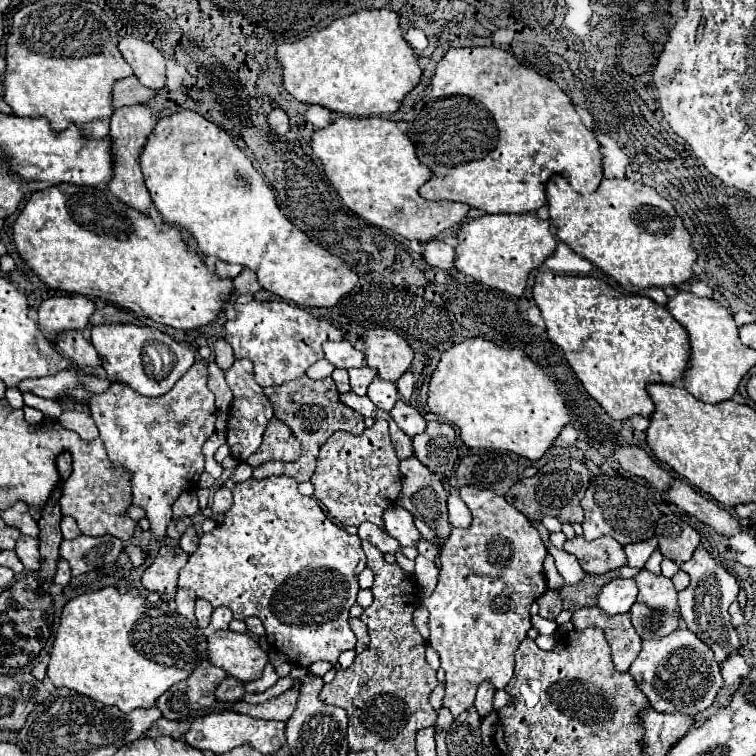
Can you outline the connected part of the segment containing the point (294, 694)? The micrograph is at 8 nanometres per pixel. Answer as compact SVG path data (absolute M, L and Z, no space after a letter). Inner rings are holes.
M290 689L290 691L286 691L286 693L282 693L274 699L268 699L260 705L252 705L252 703L246 703L246 701L236 701L236 703L230 703L226 709L236 711L236 713L246 713L246 715L256 717L256 719L286 721L294 713L296 699L298 699L298 691Z

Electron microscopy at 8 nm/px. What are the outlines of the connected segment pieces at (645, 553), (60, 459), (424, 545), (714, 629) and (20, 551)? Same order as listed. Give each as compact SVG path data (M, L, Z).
M652 537L648 541L642 541L642 543L632 543L632 545L626 545L624 547L624 553L628 557L628 565L634 567L634 569L642 569L644 563L648 561L648 557L652 555L652 551L658 547L658 541Z
M62 451L58 457L56 457L56 467L58 467L58 473L60 473L60 481L66 481L66 477L70 475L72 471L72 465L70 465L70 453L68 451Z
M420 539L420 543L418 543L418 553L422 555L422 557L426 557L426 559L430 559L430 561L436 561L436 557L440 555L440 547L436 545L436 543L432 543L432 541L428 541L428 539Z
M698 547L692 559L682 563L682 569L690 575L690 585L678 593L680 615L686 621L688 629L714 651L714 659L722 665L730 655L738 653L740 647L738 633L732 627L728 615L728 607L732 601L736 601L740 587L736 579L722 565L718 565L704 547Z
M22 535L18 545L16 545L16 555L18 555L18 559L24 563L24 567L28 571L38 571L40 565L42 565L42 555L40 555L40 549L38 549L38 539L34 539L34 537Z

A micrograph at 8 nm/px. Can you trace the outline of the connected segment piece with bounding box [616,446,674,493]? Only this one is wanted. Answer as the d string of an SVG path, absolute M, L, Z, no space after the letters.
M620 446L616 449L616 460L625 471L638 475L652 483L660 493L666 493L674 477L670 471L660 467L644 449L637 446Z

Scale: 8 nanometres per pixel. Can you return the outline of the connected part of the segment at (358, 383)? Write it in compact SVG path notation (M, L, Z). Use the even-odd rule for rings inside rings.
M358 367L358 369L348 369L350 373L350 387L358 395L366 395L366 389L370 381L376 377L376 371L370 367Z

